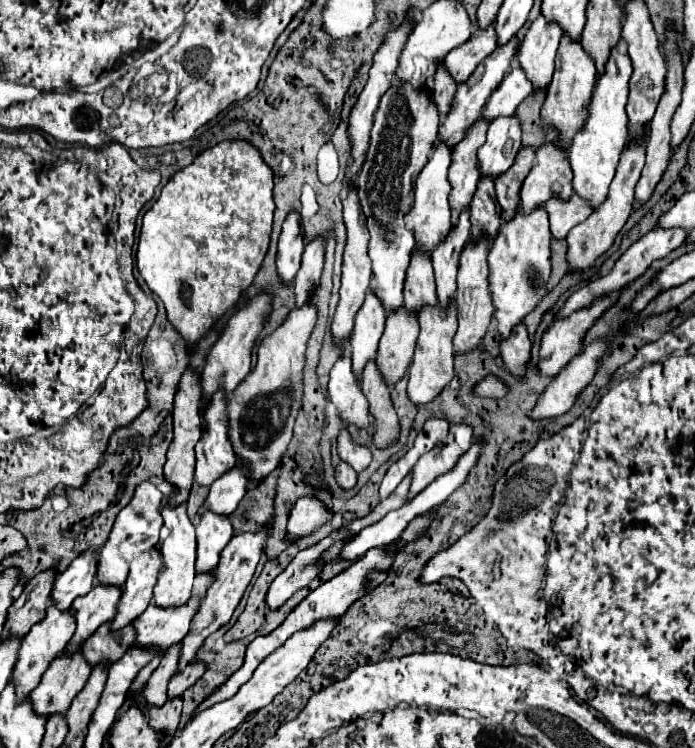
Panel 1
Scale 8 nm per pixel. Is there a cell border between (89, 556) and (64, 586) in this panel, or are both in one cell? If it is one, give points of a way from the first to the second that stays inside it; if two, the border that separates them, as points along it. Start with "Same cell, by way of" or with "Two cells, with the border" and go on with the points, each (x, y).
Same cell, by way of (64, 583)

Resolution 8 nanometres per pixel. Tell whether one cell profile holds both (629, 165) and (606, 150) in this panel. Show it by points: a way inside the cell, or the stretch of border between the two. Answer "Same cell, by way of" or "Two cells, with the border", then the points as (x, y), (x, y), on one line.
Two cells, with the border (593, 209), (596, 209), (606, 199), (621, 158), (622, 150), (626, 147), (630, 138)

